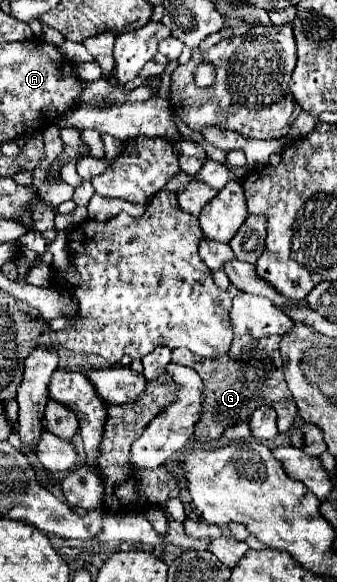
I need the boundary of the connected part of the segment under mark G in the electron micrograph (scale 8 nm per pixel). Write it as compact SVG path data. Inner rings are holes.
M260 337L256 341L250 341L238 359L232 359L228 353L220 357L204 359L188 349L172 349L172 363L180 363L190 369L196 369L196 373L204 381L202 411L200 411L200 419L196 421L194 439L192 439L194 445L220 439L224 429L248 421L260 405L268 405L276 411L280 433L286 433L294 425L296 405L284 381L282 357L278 345L280 345L280 337Z

